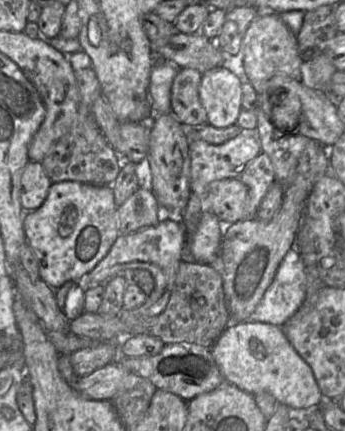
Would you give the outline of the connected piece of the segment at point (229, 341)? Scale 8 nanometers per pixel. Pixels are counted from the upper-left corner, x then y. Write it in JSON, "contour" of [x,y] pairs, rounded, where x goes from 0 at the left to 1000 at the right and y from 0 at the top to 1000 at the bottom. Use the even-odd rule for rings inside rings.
{"contour":[[[728,745],[670,749],[646,766],[609,810],[652,886],[681,893],[701,907],[733,919],[751,912],[780,912],[809,937],[832,942],[852,958],[899,954],[936,940],[939,921],[904,856],[858,817],[814,759]]]}

